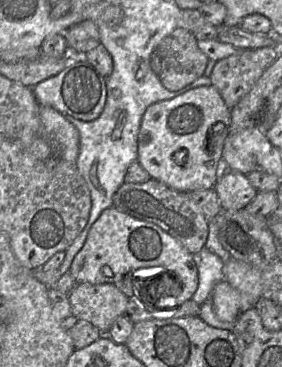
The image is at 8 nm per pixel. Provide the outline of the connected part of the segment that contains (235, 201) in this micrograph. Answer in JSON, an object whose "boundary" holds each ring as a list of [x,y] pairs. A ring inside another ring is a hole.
{"boundary":[[[236,171],[223,172],[214,188],[222,210],[240,210],[245,208],[258,194],[247,176]]]}

